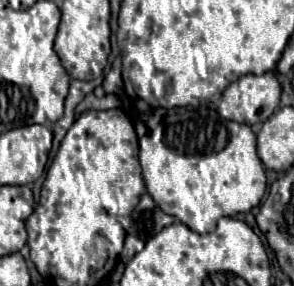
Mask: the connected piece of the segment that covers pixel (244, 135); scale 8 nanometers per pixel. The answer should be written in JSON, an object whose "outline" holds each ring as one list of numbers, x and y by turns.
{"outline":[[177,107,171,109,169,115,149,131,141,141,139,161,143,169,143,181,157,205,177,217,183,225,187,225,195,233,211,233,217,225,219,217,235,217,239,213,249,213,257,207,267,189,267,177,263,171,263,163,257,155,257,139,249,125,227,121,219,117,215,109,209,107]]}

